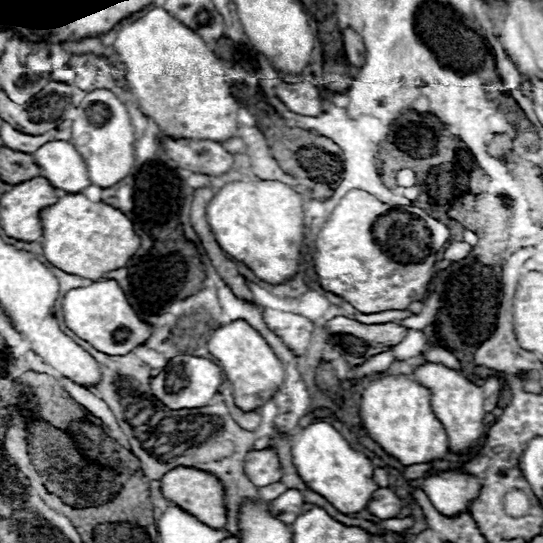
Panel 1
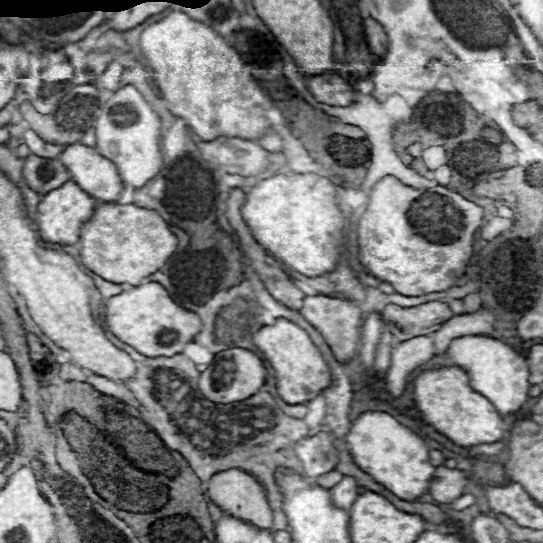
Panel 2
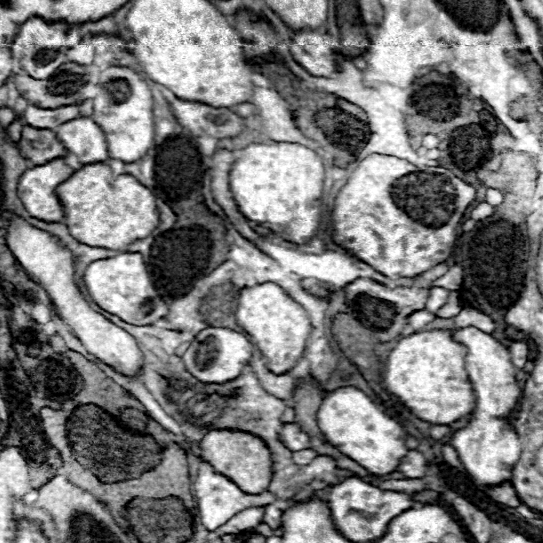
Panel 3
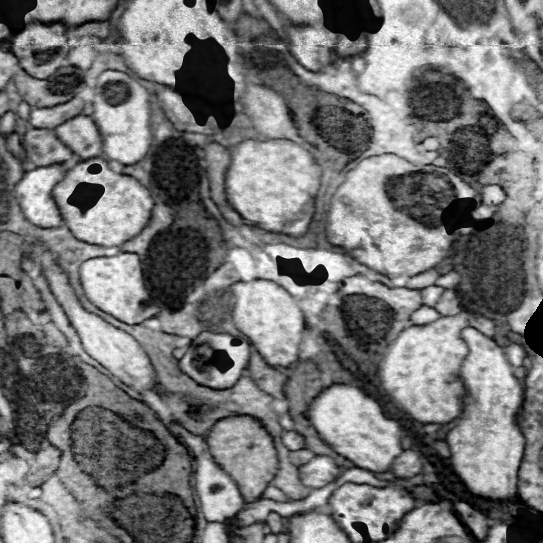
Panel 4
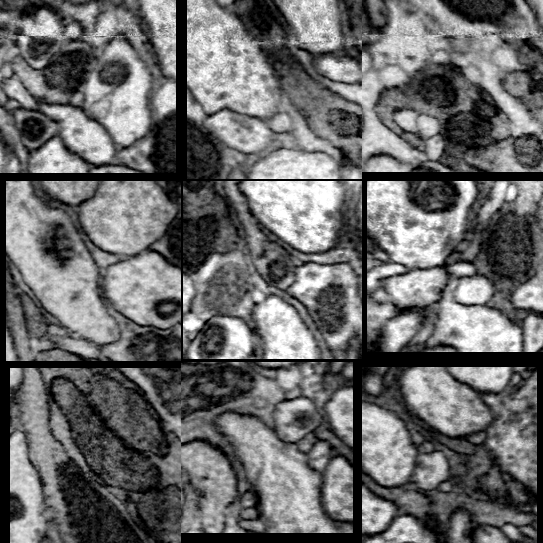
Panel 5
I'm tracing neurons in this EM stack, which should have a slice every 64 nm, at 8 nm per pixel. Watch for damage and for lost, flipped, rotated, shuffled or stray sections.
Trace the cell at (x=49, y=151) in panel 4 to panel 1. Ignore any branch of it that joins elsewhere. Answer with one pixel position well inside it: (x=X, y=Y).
(x=11, y=167)

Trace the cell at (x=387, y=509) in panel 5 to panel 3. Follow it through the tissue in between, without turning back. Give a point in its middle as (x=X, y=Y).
(x=360, y=512)

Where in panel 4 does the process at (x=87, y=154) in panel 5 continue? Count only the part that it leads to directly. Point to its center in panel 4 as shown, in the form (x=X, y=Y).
(x=80, y=134)

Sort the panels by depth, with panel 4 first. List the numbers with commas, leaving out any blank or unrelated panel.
4, 3, 1, 2, 5

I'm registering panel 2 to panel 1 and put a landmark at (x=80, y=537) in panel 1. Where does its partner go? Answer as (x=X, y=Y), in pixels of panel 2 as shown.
(x=137, y=540)

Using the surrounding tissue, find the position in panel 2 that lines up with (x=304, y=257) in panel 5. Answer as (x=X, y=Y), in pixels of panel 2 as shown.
(x=314, y=284)

